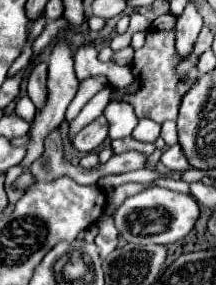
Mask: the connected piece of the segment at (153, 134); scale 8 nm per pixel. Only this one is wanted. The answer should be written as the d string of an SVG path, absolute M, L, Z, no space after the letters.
M139 120L135 130L145 130L145 142L155 142L159 136L161 126L155 124L155 120Z

